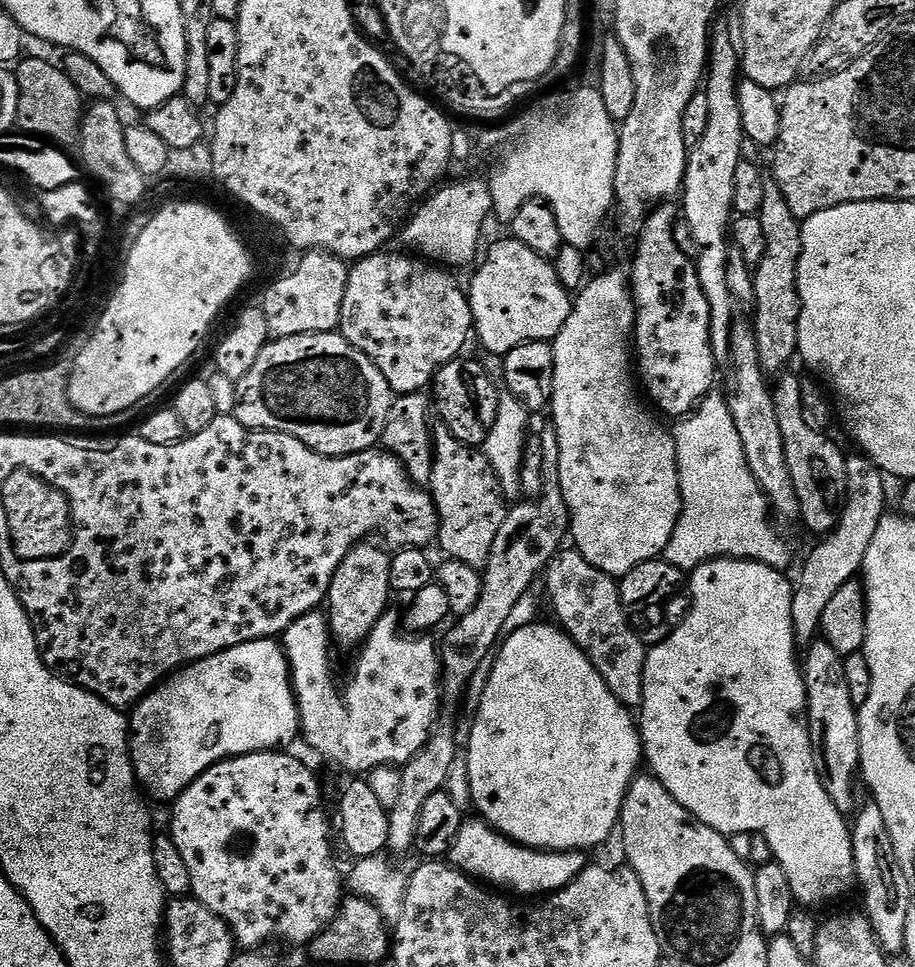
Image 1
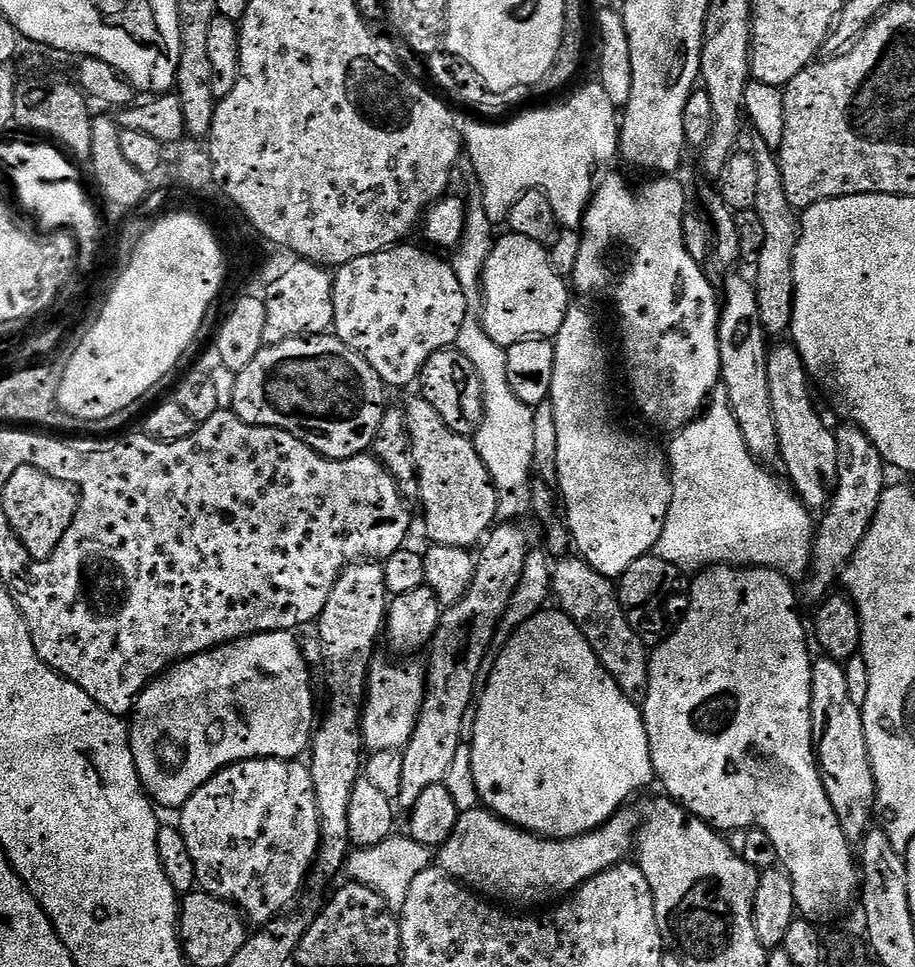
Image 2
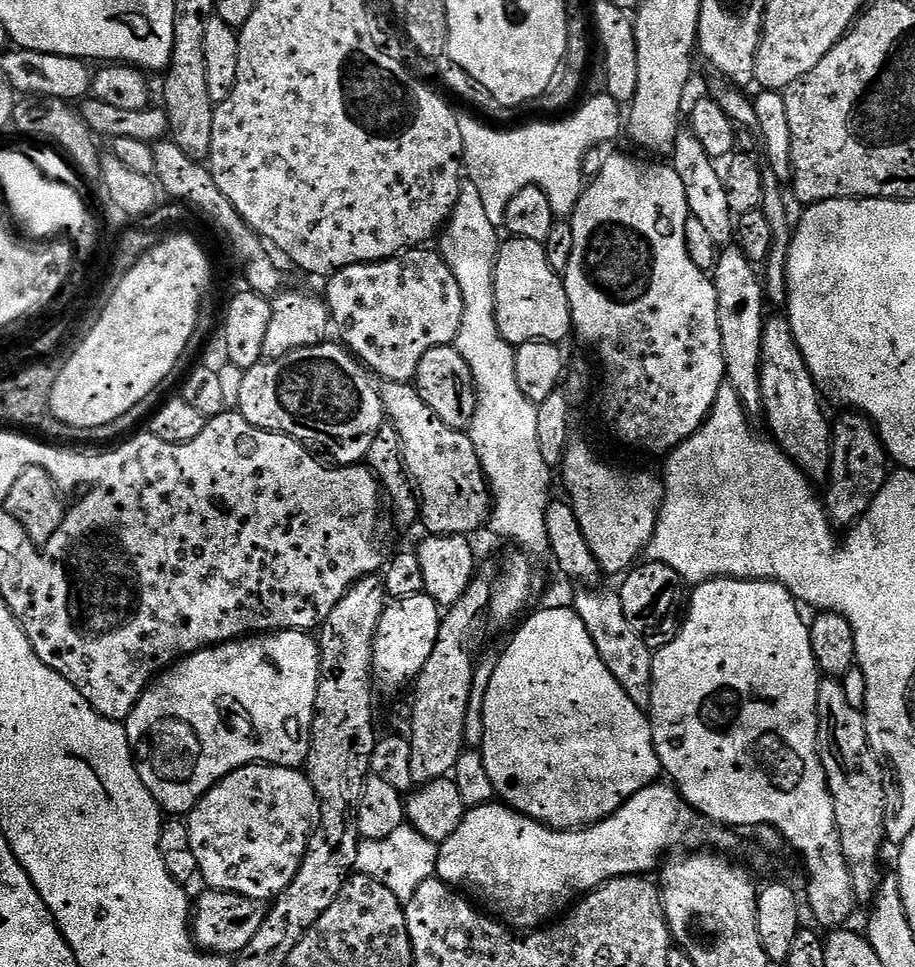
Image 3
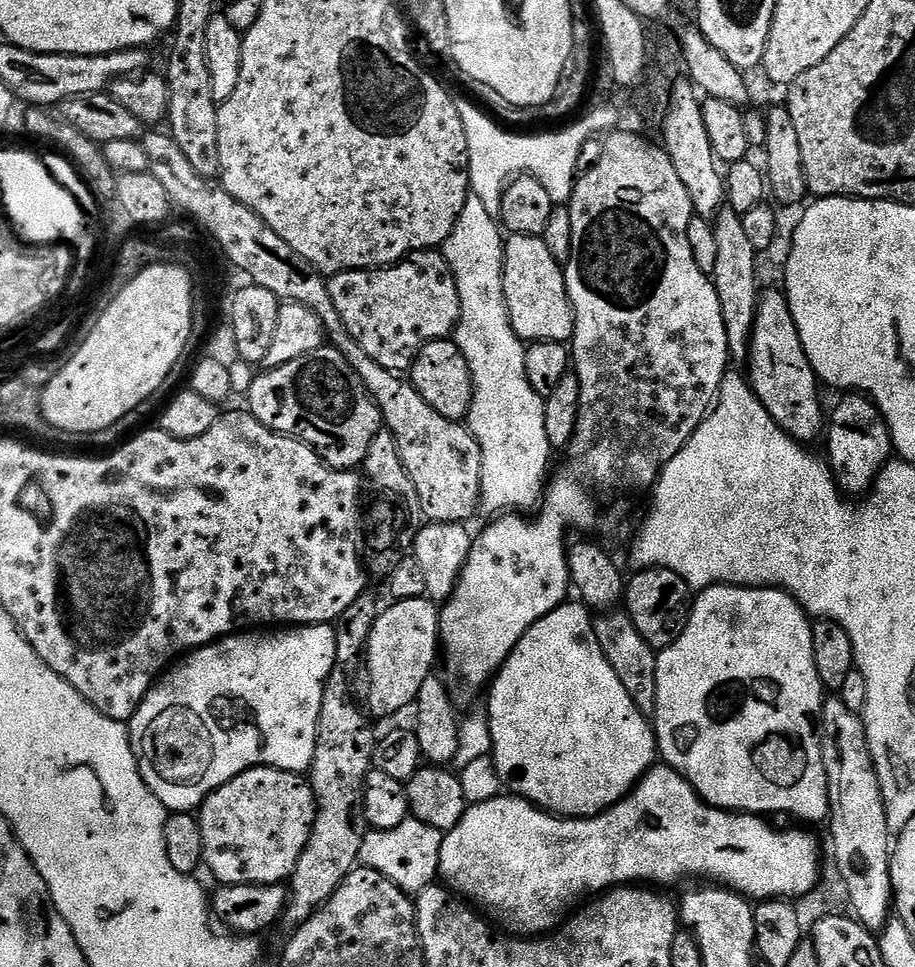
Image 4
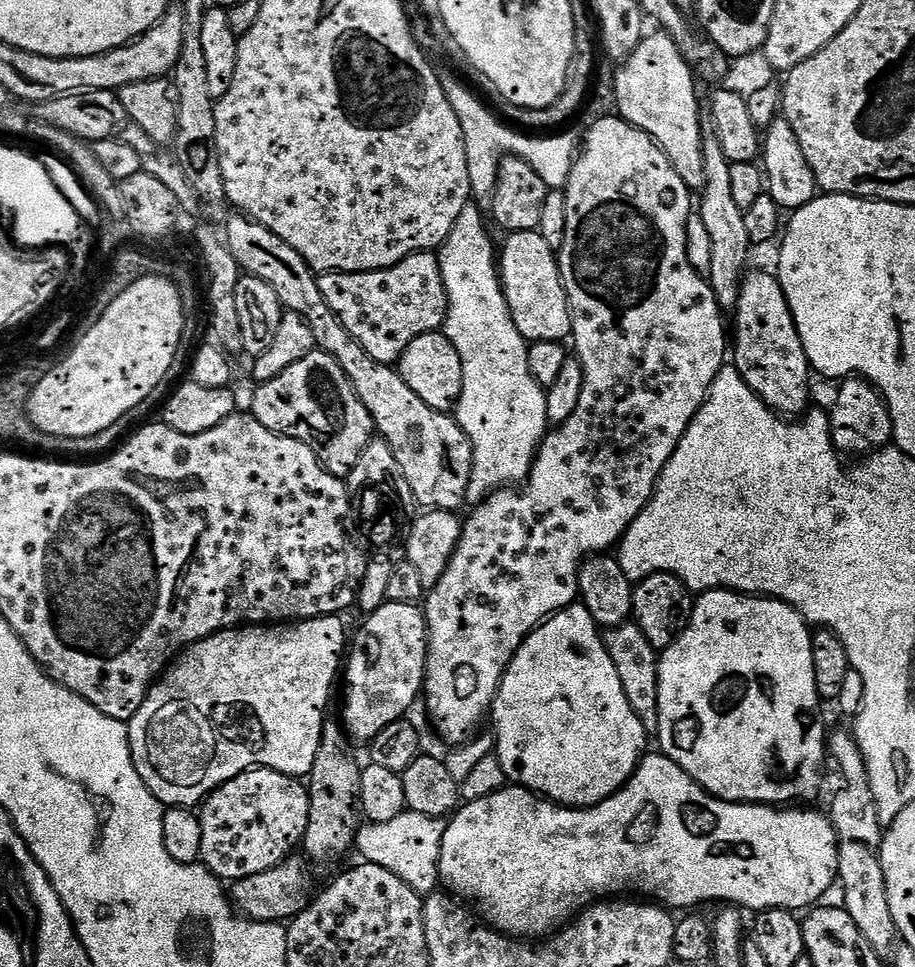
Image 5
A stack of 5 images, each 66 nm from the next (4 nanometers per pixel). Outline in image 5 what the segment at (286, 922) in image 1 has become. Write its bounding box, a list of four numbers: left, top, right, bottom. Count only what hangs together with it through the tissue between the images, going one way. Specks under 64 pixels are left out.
[198,768,310,882]

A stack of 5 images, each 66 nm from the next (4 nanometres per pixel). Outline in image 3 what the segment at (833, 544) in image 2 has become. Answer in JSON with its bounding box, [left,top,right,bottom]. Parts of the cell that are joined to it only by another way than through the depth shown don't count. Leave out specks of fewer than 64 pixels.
[826,410,890,530]

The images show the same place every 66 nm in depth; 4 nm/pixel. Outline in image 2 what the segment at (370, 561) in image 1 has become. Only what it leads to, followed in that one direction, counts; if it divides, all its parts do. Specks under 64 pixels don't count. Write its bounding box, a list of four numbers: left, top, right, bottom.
[310,562,390,880]

